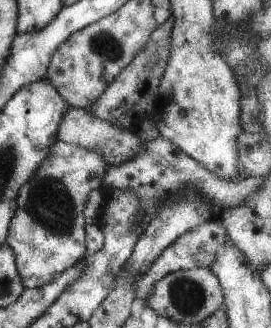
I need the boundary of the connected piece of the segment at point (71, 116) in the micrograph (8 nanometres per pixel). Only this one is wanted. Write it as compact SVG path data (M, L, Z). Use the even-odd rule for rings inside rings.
M69 105L65 109L65 113L63 113L63 117L59 119L57 140L84 149L95 149L95 153L99 153L103 157L107 167L109 165L119 165L121 161L127 161L141 147L141 140L135 135L134 131L121 131L116 126L98 119L95 115L91 115L87 109Z

